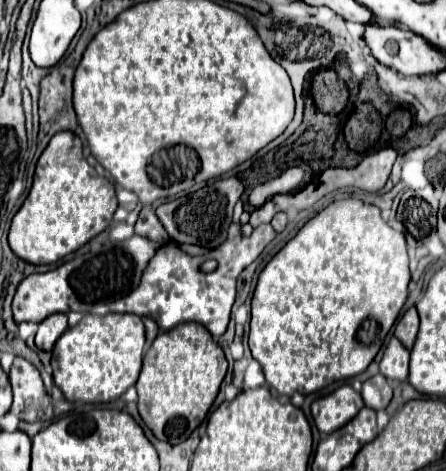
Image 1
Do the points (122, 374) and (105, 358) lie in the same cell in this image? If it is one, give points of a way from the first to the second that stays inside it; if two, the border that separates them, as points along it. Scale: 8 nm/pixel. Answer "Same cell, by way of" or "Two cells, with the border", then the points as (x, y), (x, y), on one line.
Same cell, by way of (118, 358)

